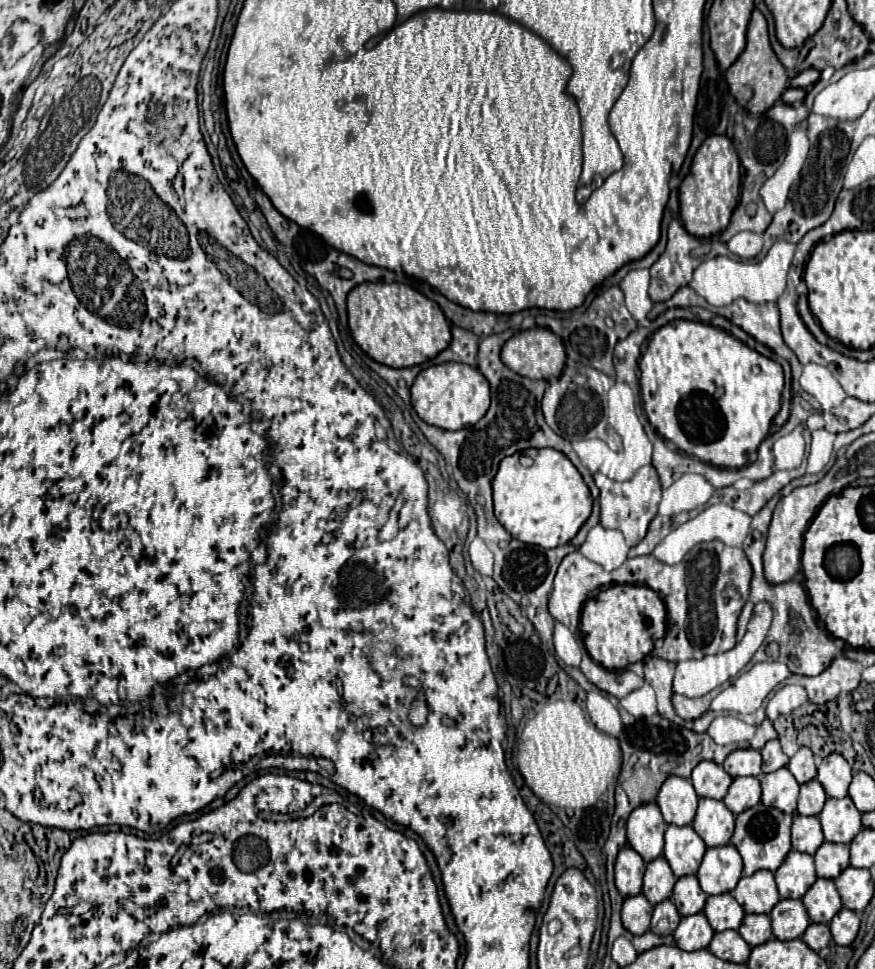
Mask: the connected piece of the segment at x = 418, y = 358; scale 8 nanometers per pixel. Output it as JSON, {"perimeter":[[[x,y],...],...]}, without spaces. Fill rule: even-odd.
{"perimeter":[[[364,282],[348,294],[348,326],[356,344],[376,362],[410,368],[434,360],[452,342],[450,322],[440,306],[406,284]]]}

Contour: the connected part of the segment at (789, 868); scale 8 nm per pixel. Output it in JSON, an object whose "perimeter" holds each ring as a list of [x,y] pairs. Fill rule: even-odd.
{"perimeter":[[[792,850],[776,872],[778,892],[782,898],[800,900],[816,882],[816,878],[814,858],[810,854],[798,854],[796,850]]]}

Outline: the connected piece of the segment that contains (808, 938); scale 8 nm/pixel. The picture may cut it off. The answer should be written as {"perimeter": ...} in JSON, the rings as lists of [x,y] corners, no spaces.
{"perimeter":[[[810,924],[806,934],[802,936],[802,940],[814,950],[814,952],[822,952],[828,948],[828,944],[832,942],[832,936],[830,936],[830,928],[828,926],[822,926],[822,924]]]}

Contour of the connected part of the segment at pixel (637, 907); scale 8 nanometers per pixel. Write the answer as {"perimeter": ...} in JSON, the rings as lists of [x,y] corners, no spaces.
{"perimeter":[[[642,894],[626,898],[624,908],[622,908],[622,924],[628,932],[640,936],[650,930],[650,916],[652,916],[652,906],[646,902]]]}

